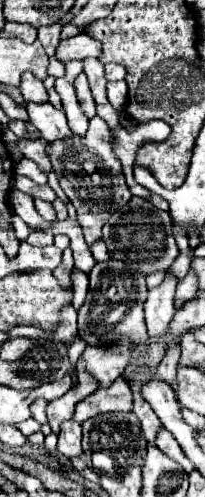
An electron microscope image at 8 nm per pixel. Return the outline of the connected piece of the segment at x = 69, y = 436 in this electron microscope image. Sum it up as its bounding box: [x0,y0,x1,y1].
[58,420,82,458]

